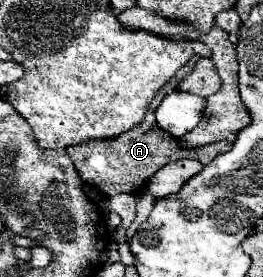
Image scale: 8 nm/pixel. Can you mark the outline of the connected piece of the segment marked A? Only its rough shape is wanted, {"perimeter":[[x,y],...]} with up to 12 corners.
{"perimeter":[[186,66],[132,130],[66,150],[84,184],[104,198],[136,194],[162,166],[208,164],[230,140],[182,148],[154,108],[192,72]]}

